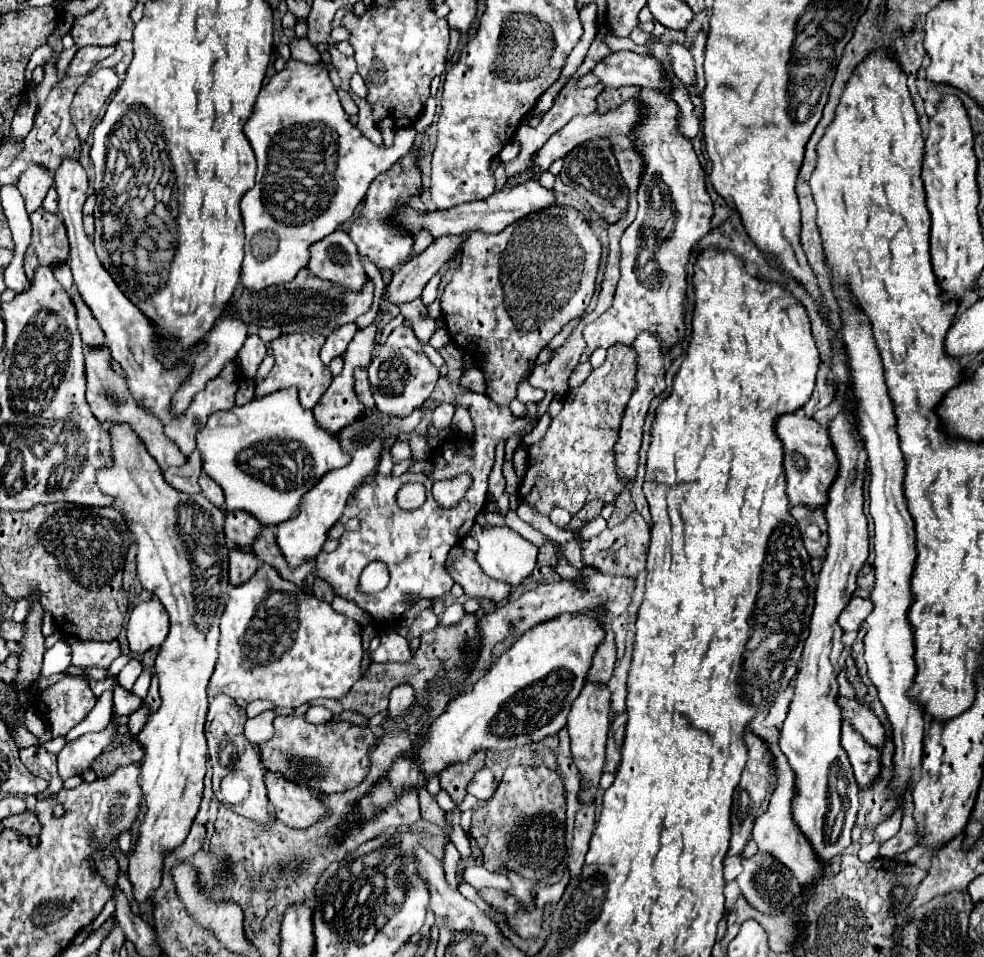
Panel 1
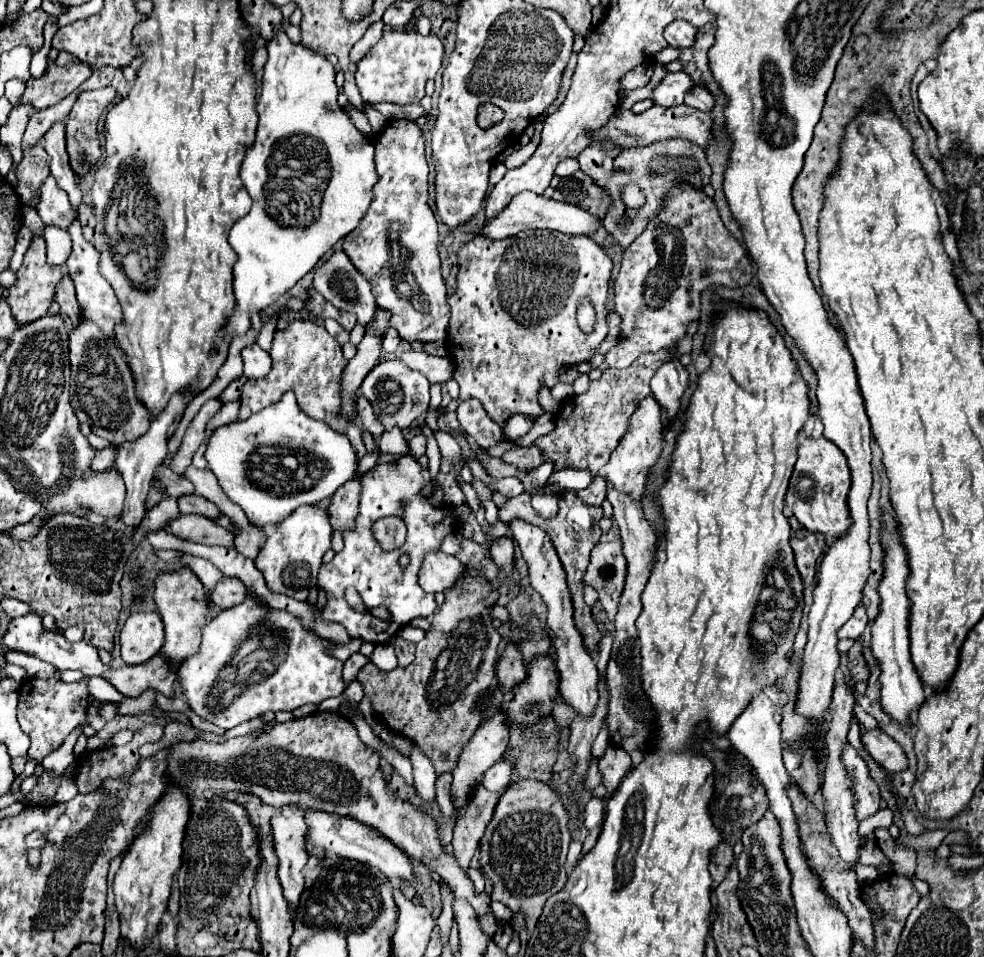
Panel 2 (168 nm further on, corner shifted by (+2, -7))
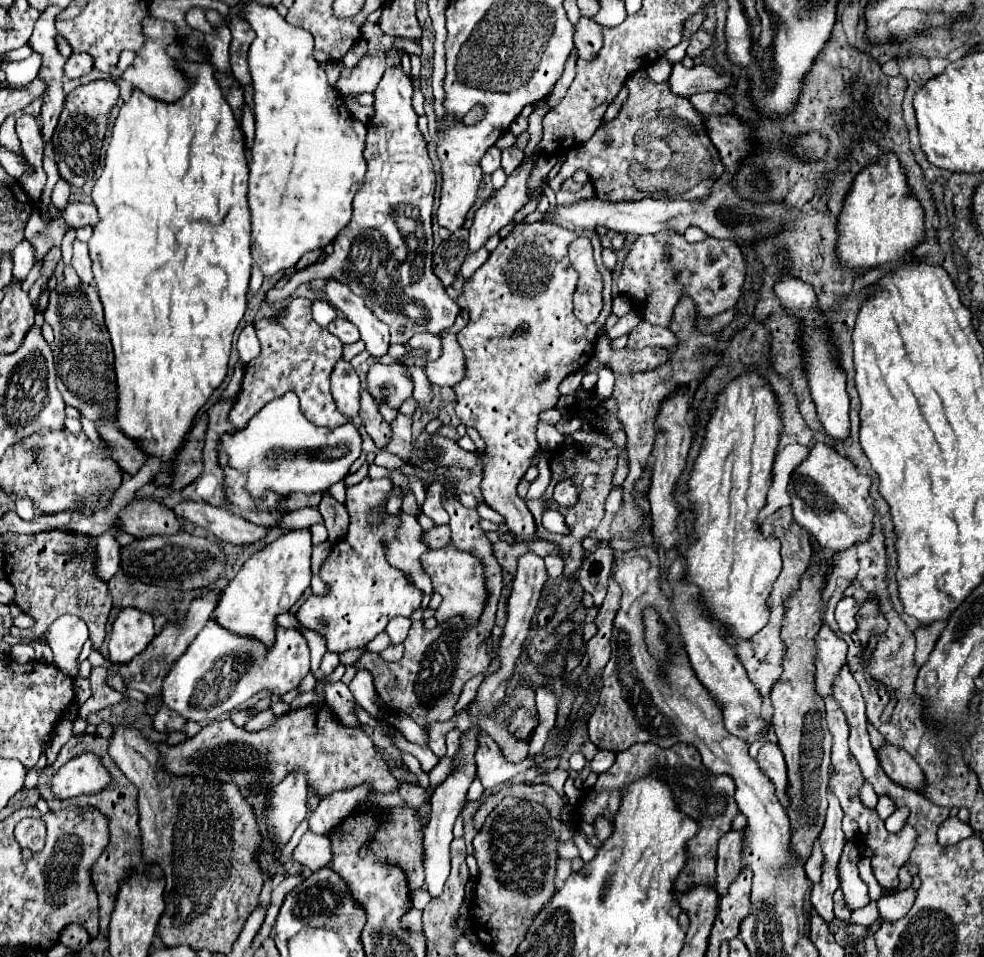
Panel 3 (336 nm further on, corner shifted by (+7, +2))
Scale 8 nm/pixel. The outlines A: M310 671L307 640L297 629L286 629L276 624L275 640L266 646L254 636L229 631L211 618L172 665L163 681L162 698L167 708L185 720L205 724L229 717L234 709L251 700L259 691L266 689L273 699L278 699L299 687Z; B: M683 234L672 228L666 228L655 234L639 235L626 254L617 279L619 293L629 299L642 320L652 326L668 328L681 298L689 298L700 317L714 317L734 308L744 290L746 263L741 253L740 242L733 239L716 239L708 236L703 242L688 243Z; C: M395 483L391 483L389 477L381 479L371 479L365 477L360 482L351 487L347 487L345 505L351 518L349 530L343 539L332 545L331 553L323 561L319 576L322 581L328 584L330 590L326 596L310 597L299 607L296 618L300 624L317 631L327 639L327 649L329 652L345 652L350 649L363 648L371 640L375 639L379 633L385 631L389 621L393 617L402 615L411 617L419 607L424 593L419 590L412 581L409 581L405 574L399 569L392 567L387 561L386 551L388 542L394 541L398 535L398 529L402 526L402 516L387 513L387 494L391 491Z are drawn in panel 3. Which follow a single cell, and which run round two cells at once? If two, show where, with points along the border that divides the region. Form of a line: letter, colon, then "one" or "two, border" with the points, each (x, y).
A: one
B: one
C: one

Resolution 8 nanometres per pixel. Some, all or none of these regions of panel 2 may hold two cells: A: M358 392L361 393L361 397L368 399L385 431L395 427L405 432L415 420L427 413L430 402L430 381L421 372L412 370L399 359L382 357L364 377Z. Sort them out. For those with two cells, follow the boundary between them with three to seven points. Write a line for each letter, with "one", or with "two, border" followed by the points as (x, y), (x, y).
A: one

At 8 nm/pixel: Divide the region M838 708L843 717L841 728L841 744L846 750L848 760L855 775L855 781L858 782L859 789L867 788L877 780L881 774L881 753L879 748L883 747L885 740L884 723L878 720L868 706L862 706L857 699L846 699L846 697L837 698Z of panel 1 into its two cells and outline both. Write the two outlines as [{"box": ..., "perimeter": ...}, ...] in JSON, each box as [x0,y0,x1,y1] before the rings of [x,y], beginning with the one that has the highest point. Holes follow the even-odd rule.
[{"box":[837,698,885,748],"perimeter":[[[837,698],[843,720],[850,722],[854,732],[875,748],[882,748],[885,740],[884,723],[878,720],[868,706],[862,706],[857,699]]]},{"box":[841,720,881,789],"perimeter":[[[843,720],[841,744],[858,782],[859,789],[867,788],[881,774],[881,753],[879,748],[867,744],[863,737],[854,732],[850,722]]]}]

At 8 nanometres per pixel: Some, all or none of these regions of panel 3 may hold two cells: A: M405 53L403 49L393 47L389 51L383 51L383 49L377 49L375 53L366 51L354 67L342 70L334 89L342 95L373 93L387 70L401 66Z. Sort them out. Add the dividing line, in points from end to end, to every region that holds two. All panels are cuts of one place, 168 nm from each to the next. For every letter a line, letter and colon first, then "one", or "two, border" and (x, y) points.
A: one

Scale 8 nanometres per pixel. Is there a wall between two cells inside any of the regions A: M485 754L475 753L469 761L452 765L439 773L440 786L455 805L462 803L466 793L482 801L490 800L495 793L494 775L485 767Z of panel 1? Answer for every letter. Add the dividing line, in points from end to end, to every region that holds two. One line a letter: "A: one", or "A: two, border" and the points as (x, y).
A: two, border (484, 767), (480, 768), (470, 779), (466, 786), (467, 792)

